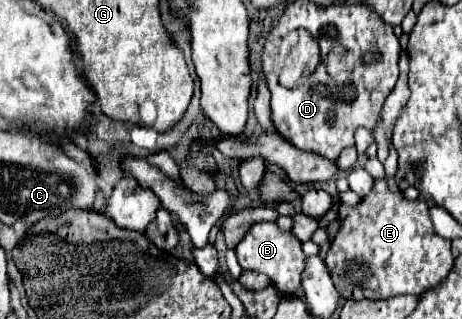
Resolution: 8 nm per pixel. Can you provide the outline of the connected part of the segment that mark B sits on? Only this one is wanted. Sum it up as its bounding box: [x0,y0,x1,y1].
[236,223,306,297]

